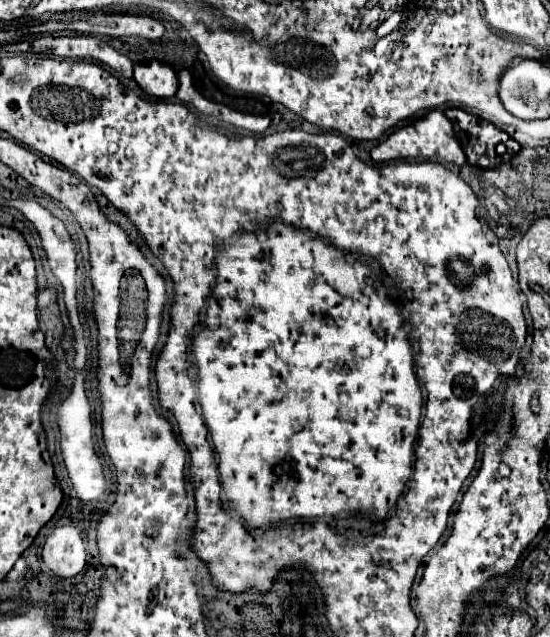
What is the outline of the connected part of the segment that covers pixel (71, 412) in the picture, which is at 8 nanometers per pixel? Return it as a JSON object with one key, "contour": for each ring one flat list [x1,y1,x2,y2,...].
{"contour":[[77,382,71,386,71,394,67,396,67,400,63,400,59,404,59,412,57,412,57,426,61,432,61,454,63,454,63,462,69,474,69,480,77,492,77,496,81,500,95,500,101,498,105,492,105,476,103,476,103,466,99,462,99,458,95,456,93,450,93,422,91,422,91,408,85,396,85,388,81,386,81,382]]}

